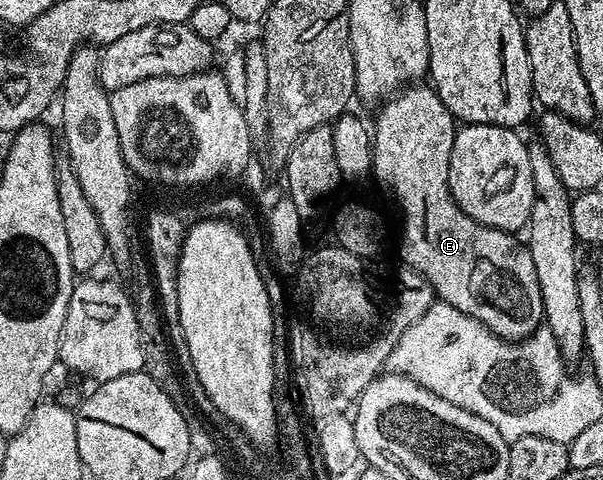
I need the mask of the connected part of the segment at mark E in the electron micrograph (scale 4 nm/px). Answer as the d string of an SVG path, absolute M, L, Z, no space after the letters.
M407 85L397 95L391 95L389 99L385 100L377 108L377 111L379 110L378 120L373 120L372 123L372 134L374 136L372 175L373 178L378 178L378 183L382 186L383 193L394 202L394 207L398 210L398 247L402 250L402 255L400 255L401 262L405 263L411 272L423 275L432 285L435 296L441 302L460 309L460 313L464 313L468 317L476 317L476 321L480 321L489 331L496 333L501 339L509 339L511 341L524 340L534 334L544 323L542 290L540 289L540 281L536 281L536 265L532 265L530 248L523 240L522 243L518 240L519 236L517 234L501 231L500 229L492 229L488 225L480 225L480 221L468 217L468 213L464 213L456 205L448 185L448 161L452 157L452 141L456 130L456 120L452 112L444 105L444 101L440 101L440 97L434 91L433 86L422 86Z

